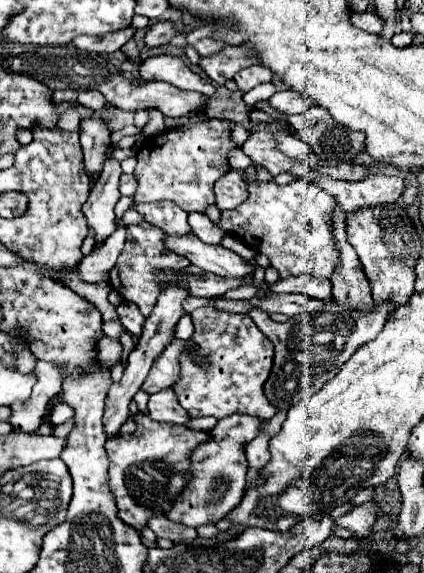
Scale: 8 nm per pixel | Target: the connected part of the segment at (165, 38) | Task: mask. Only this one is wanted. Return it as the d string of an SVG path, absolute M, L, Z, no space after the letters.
M158 22L158 24L154 24L154 26L150 26L150 28L146 30L142 42L144 42L146 46L150 46L150 48L154 48L154 46L164 46L164 44L168 44L168 42L174 38L174 34L176 34L174 24L170 24L170 22Z

